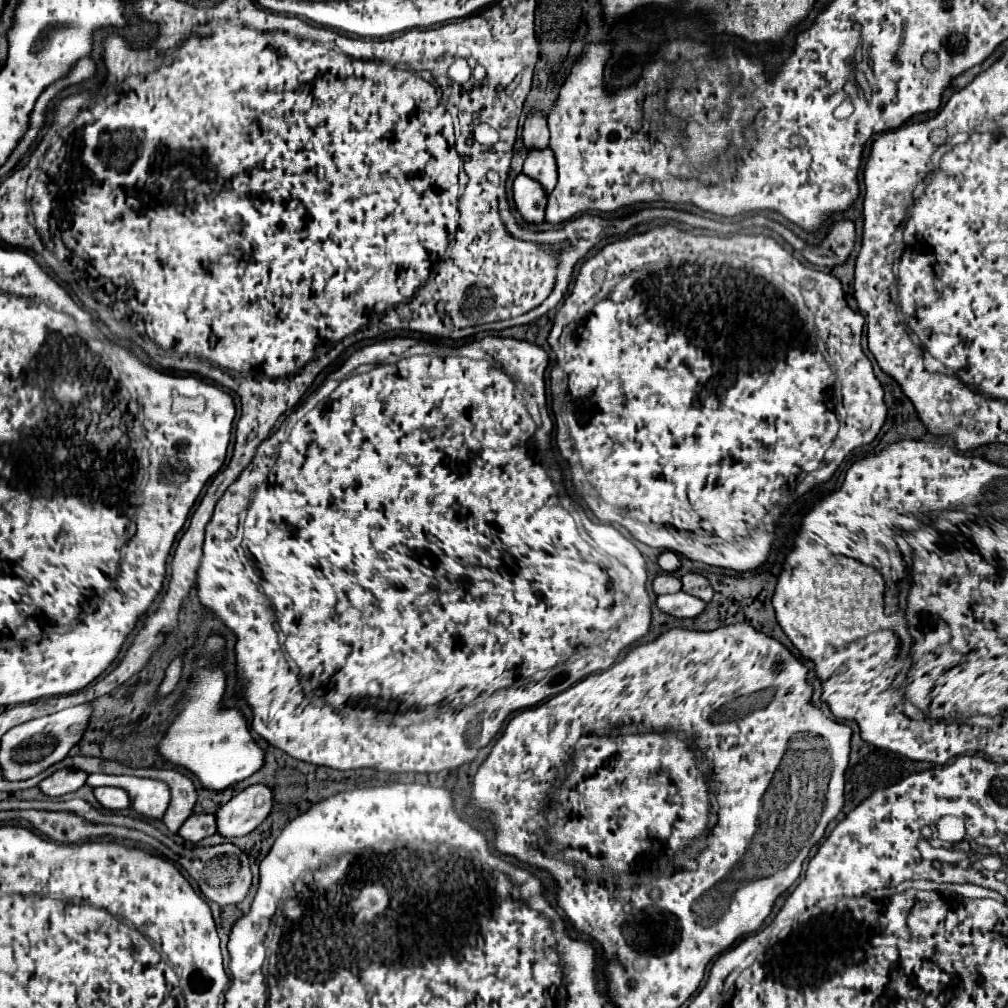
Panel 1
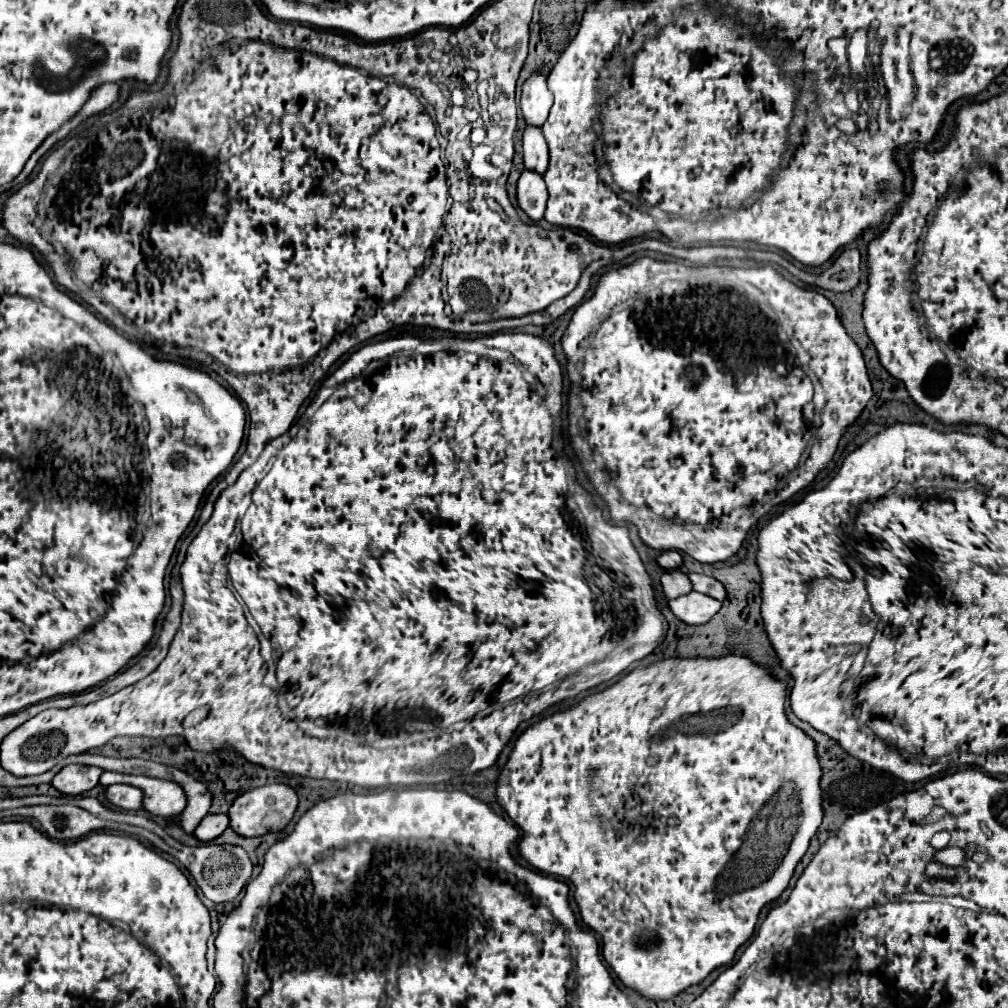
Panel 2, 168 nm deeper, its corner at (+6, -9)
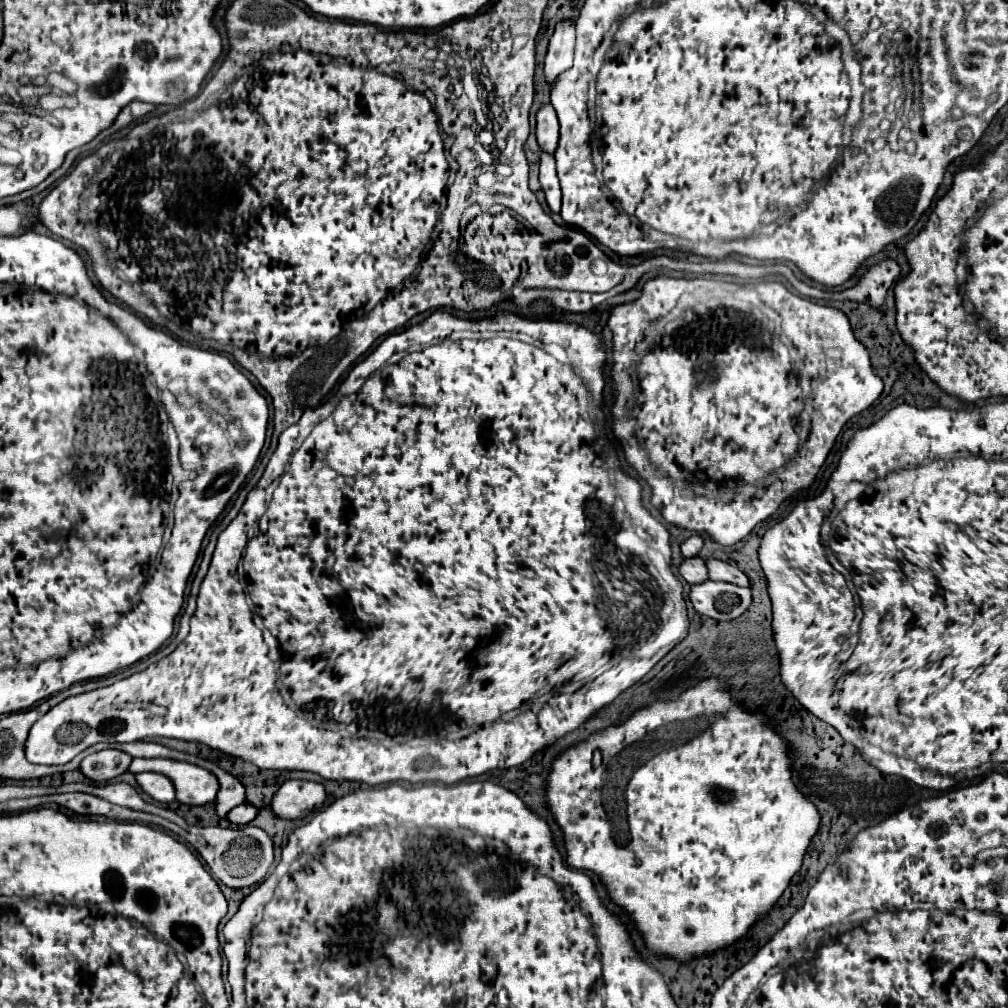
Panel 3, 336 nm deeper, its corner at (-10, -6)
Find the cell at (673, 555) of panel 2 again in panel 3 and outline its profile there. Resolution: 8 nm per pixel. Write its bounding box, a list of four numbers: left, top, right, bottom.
[682,534,702,558]

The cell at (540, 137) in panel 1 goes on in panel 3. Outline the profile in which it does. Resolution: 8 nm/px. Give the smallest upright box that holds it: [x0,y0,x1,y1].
[544,20,574,84]

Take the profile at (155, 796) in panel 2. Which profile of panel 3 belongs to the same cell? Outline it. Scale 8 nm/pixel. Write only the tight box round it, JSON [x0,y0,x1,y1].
[130,758,220,806]

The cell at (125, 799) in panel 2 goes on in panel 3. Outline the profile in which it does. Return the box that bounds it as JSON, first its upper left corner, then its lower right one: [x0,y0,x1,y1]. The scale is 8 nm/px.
[136,772,176,802]

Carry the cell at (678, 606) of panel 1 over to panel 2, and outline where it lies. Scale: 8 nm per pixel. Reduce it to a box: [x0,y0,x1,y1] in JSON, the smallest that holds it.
[668,591,720,625]

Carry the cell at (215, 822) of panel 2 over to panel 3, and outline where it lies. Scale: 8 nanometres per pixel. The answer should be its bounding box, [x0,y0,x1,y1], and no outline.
[226,802,258,826]

